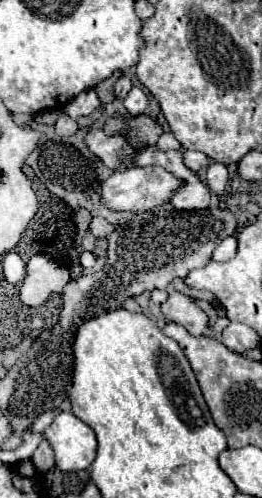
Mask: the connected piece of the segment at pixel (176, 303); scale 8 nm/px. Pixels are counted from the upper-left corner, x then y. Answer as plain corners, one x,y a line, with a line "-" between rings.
170,291
170,297
160,305
160,311
168,321
182,325
190,335
206,333
208,327
206,313
188,295
180,291

